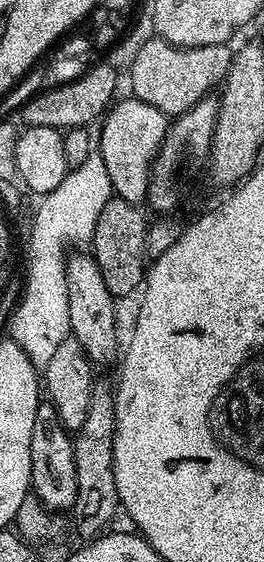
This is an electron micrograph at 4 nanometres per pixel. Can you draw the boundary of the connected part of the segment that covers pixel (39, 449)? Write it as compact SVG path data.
M41 401L34 416L34 433L30 436L30 469L32 470L31 494L43 507L53 513L71 512L78 493L78 473L74 473L73 436L60 424L54 405Z

